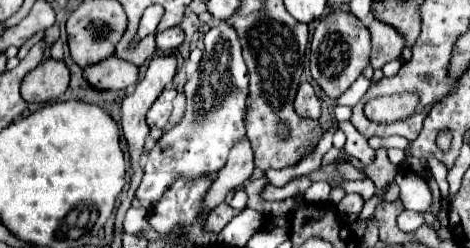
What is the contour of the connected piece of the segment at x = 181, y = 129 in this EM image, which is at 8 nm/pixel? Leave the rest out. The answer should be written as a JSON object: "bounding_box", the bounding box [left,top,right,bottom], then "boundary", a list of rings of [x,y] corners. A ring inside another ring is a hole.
{"bounding_box":[137,21,249,209],"boundary":[[[225,21],[211,27],[205,33],[203,59],[199,61],[197,75],[187,79],[185,97],[187,107],[183,119],[163,133],[155,147],[147,155],[145,175],[137,189],[137,199],[143,209],[153,209],[157,199],[169,189],[169,183],[177,179],[199,179],[199,175],[213,175],[227,163],[227,155],[233,145],[247,139],[245,115],[247,115],[247,95],[249,95],[249,75],[245,61],[241,57],[241,43],[233,27]]]}

